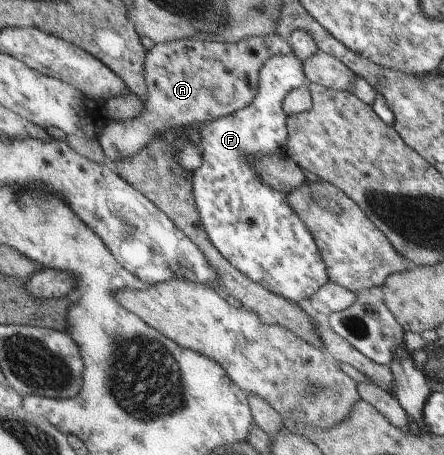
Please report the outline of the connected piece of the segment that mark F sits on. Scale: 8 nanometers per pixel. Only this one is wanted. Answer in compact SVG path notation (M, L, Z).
M292 50L289 55L277 55L267 59L259 71L258 93L249 106L199 126L202 142L205 142L205 146L201 146L205 149L205 166L192 172L196 206L213 246L216 246L242 275L248 276L273 294L281 295L295 303L305 298L310 299L328 284L327 264L315 242L315 236L288 202L288 194L277 191L264 182L263 176L256 170L254 158L267 157L271 153L287 156L288 114L283 102L291 90L306 84L303 67L304 61L298 59Z

